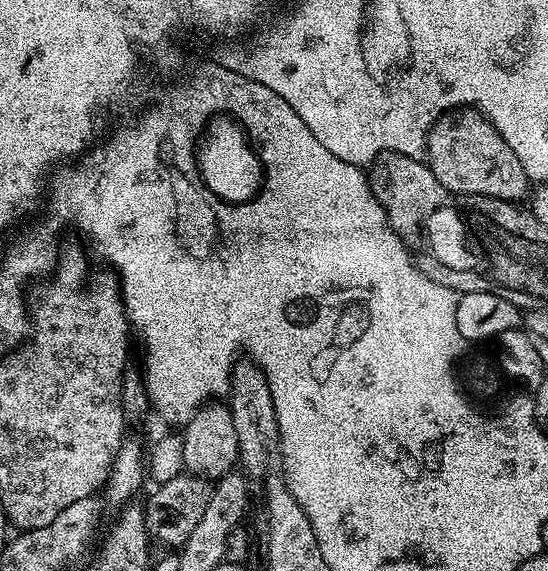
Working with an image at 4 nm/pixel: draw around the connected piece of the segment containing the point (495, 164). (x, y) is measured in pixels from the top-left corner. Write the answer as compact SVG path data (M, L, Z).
M457 108L437 118L435 126L428 132L426 163L434 178L438 178L438 182L444 187L445 193L456 192L454 194L457 197L489 196L520 202L530 192L530 181L526 170L522 170L522 162L518 162L518 154L514 154L514 150L506 146L506 138L502 138L494 125L475 108Z

